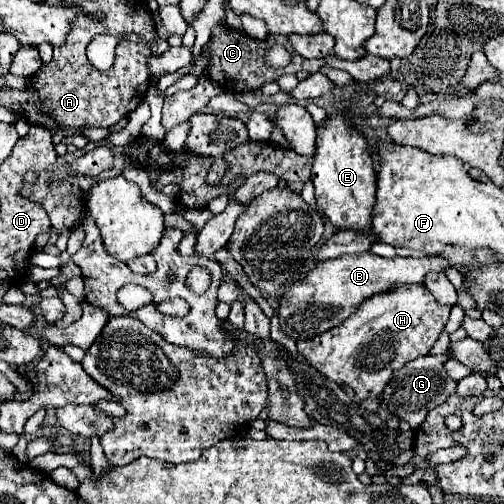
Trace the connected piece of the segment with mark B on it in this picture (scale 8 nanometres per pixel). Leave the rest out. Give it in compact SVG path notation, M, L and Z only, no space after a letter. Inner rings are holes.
M370 251L322 261L304 279L288 285L288 293L280 299L280 331L296 341L312 339L340 325L364 299L390 289L394 283L422 283L428 271L444 271L446 267L450 267L450 263L442 257L384 259Z

